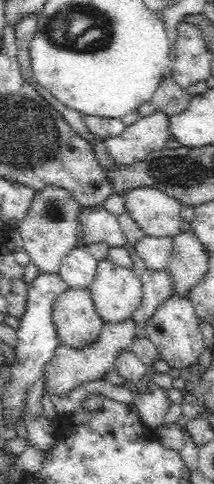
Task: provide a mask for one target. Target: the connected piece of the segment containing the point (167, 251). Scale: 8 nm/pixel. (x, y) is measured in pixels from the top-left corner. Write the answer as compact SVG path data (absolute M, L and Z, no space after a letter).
M143 235L134 249L142 258L147 269L163 270L171 260L173 237L155 237Z

